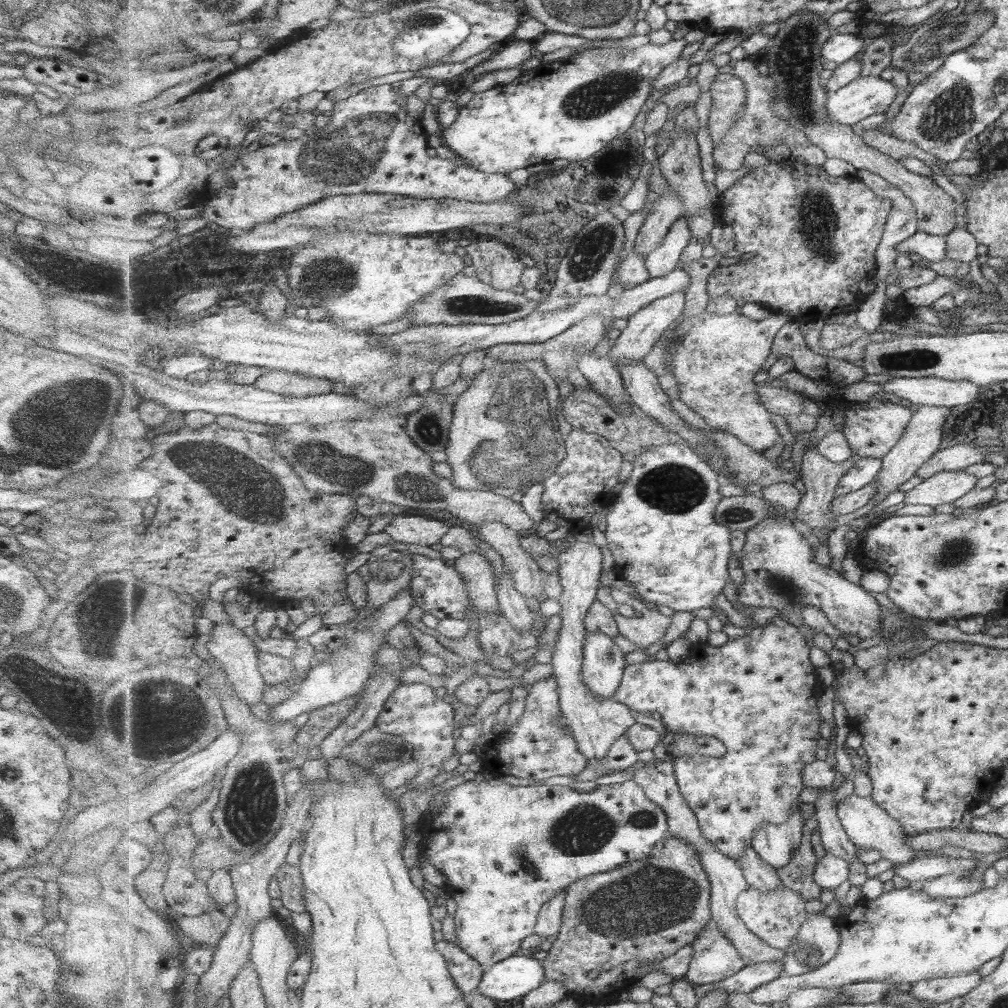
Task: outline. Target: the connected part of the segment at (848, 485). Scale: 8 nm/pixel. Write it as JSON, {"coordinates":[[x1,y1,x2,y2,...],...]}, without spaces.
{"coordinates":[[862,457,839,480,836,498,861,490,873,483,884,466,883,459]]}

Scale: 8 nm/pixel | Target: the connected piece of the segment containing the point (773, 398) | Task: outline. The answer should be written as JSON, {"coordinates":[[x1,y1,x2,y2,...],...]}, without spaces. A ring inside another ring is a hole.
{"coordinates":[[769,382,759,383,757,393,759,393,763,405,765,405,769,411,780,414,784,418,787,415,804,414,802,397,811,399,806,394,795,390,771,386]]}

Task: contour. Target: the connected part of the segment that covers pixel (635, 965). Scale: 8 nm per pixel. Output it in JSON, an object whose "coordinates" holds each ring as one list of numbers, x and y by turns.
{"coordinates":[[675,835,667,836,660,857,650,858,646,862,633,861,608,873,592,874,568,886,563,910,563,924,557,934,557,939,554,940,546,959,543,961,547,981,563,983,564,988,570,993,571,998,576,999,578,1005,588,1003,594,1005,599,1003,611,1004,619,994,628,992,637,980,644,977,644,974,642,974,643,966,661,963,665,961,665,958,673,957,673,954,677,954,684,946,693,945,693,942,699,938,701,930,708,926,709,920,712,920,712,882,704,869,703,863,701,863,701,855,693,845,689,845,689,841,675,837]]}

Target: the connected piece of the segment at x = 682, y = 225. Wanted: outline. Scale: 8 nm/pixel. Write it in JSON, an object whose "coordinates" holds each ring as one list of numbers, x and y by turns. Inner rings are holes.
{"coordinates":[[679,217,671,225,663,243,647,255,646,265,651,277,667,276,680,266,683,253,692,241,692,234,687,217]]}

